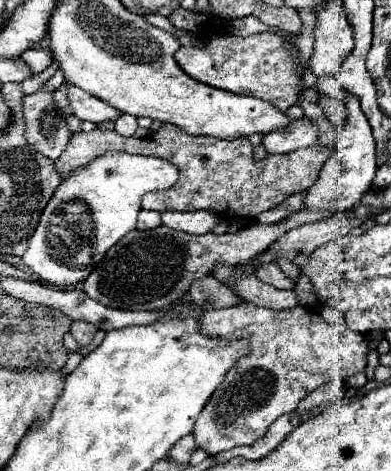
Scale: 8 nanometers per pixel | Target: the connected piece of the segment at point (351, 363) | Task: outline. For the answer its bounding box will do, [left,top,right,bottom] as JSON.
[195,303,367,455]

